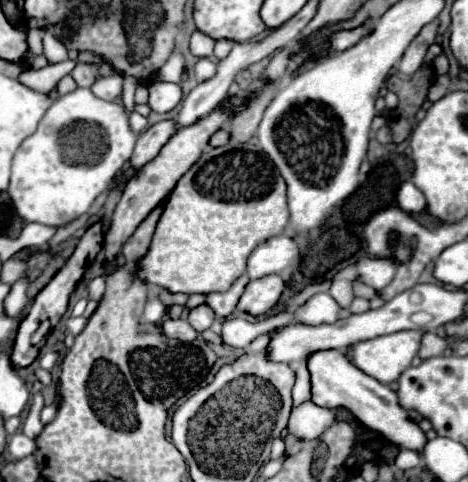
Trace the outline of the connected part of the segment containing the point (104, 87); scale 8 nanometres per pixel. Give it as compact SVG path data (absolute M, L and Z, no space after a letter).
M112 74L112 76L96 80L96 96L102 100L116 102L122 94L122 82L124 82L124 78L120 74Z

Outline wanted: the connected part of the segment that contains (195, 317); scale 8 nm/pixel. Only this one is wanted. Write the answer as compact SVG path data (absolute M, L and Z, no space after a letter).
M200 304L188 312L188 322L192 328L196 328L196 332L204 332L214 322L214 310L206 304Z

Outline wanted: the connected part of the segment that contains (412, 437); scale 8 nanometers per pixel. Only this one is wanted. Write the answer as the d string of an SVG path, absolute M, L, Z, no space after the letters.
M340 350L314 352L308 356L306 366L310 372L310 382L312 382L312 402L316 406L324 406L324 408L342 406L342 408L350 410L368 430L382 434L388 442L392 442L400 448L408 448L408 450L422 454L422 448L428 442L426 434L422 432L422 428L418 424L414 424L408 418L408 412L400 406L398 396L390 386L360 372L356 366L350 364L348 356Z

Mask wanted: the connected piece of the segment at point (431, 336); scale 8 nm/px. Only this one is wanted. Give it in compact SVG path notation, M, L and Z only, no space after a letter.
M424 332L422 346L420 346L420 352L418 352L420 358L440 356L444 350L446 350L446 340L442 336L438 336L436 332Z

